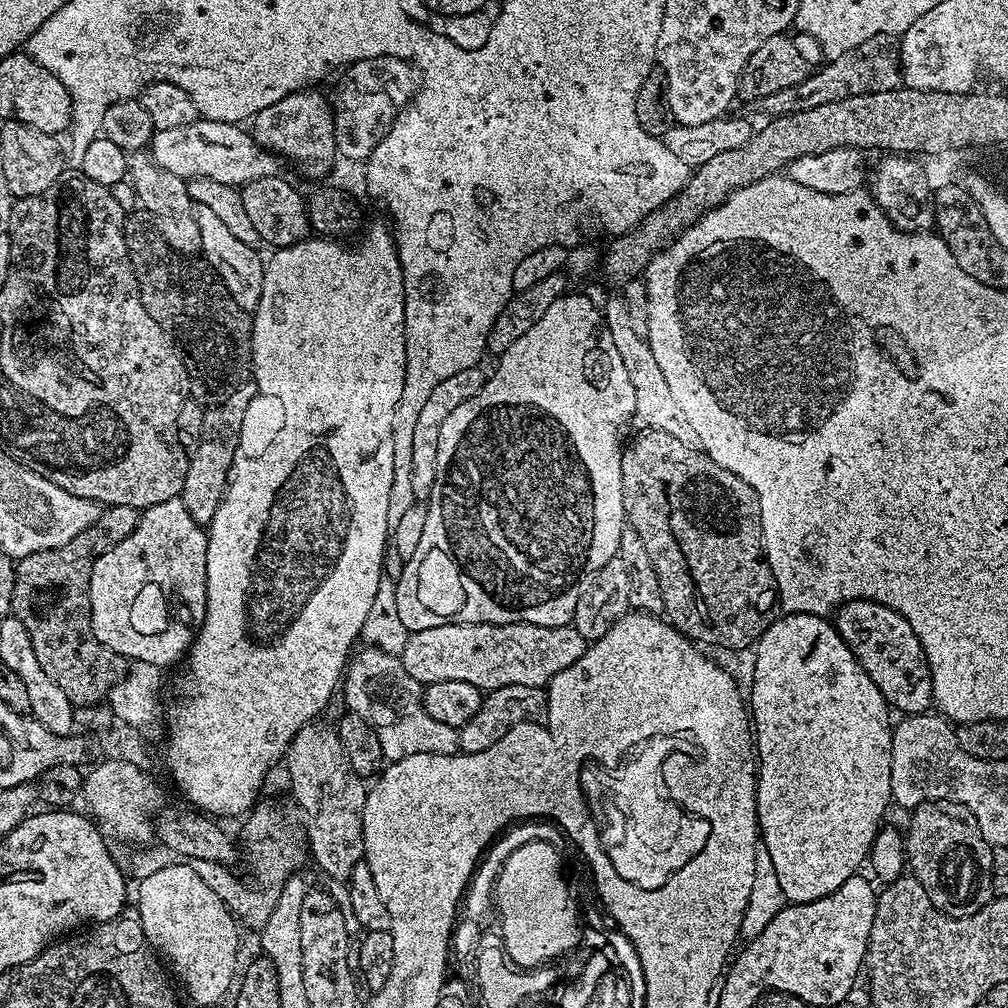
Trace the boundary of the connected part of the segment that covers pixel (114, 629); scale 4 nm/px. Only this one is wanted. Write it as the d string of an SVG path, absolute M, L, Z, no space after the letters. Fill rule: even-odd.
M183 499L158 502L140 512L140 521L126 538L118 541L96 558L90 574L90 610L94 638L109 653L128 656L129 661L156 664L167 669L176 656L187 653L194 635L193 626L204 618L206 586L206 550L208 533L186 510Z

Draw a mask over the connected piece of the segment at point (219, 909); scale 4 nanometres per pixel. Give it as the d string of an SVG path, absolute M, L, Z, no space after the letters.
M173 862L168 864L162 870L158 870L158 874L150 874L150 878L139 881L138 887L140 887L140 909L138 909L138 915L140 917L140 921L142 922L142 930L146 934L148 943L152 945L153 949L155 949L155 951L159 953L159 955L163 957L165 961L167 961L167 963L170 965L170 968L170 963L172 963L173 969L171 968L171 971L174 973L174 976L174 971L176 971L177 978L180 979L182 983L184 983L184 988L186 991L188 991L188 996L193 1000L194 1003L218 1003L219 1000L227 994L228 987L230 987L230 992L234 981L237 979L238 967L236 968L236 951L238 951L240 948L240 932L238 929L236 929L238 920L232 909L229 908L227 904L225 904L224 897L221 896L219 892L214 891L212 887L210 887L206 881L203 880L198 873L196 873L195 867L193 867L193 865L188 862Z

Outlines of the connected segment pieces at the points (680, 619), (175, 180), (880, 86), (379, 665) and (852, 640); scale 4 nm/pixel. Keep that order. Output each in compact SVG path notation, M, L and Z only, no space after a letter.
M640 430L632 440L632 445L625 447L620 453L622 458L622 498L627 523L635 529L642 542L646 545L646 554L650 554L650 562L654 566L654 574L658 574L658 586L664 603L663 611L672 626L682 633L687 633L693 641L705 640L708 644L721 644L724 648L751 649L761 634L772 625L778 616L778 593L776 580L764 554L764 531L760 517L760 503L754 490L738 474L718 466L699 447L681 442L674 434L666 434L662 430Z
M147 151L133 152L128 158L130 184L136 187L140 195L140 204L152 215L155 231L181 256L195 257L200 252L200 235L198 222L194 218L194 201L188 193L188 181L178 178L178 174L170 174L170 170L162 170L152 161Z
M875 36L874 38L866 38L866 42L862 42L858 47L845 52L843 56L837 56L827 61L821 72L813 71L807 80L801 84L790 86L786 90L778 90L778 94L770 94L765 100L759 101L758 108L765 112L765 117L771 118L774 116L785 116L791 112L801 112L807 108L817 108L826 102L834 102L842 98L850 98L858 94L878 94L879 92L888 92L894 87L897 87L898 81L902 76L898 52L888 38Z
M364 646L358 652L346 665L342 677L342 696L344 692L347 711L358 714L358 718L362 718L362 722L366 722L378 734L385 761L410 758L410 754L457 755L460 747L457 729L426 714L422 705L422 686L410 678L410 674L406 674L399 655L371 646Z
M849 600L841 604L834 616L836 633L846 642L854 658L870 674L874 686L882 690L884 700L900 714L919 716L933 707L932 671L914 626L898 614L873 600Z

